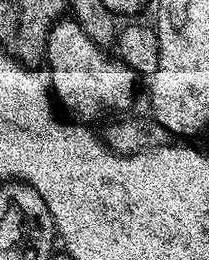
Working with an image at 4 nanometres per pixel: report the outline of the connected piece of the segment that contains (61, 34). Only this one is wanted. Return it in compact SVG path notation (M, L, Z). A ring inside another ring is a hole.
M64 17L59 19L54 25L51 26L49 29L49 33L47 34L47 49L45 52L45 67L46 70L49 72L49 78L51 81L51 90L53 92L54 98L57 100L58 106L60 108L63 107L65 110L68 111L70 118L72 120L78 121L84 125L95 125L95 122L98 121L98 119L106 120L108 117L106 115L111 115L114 113L114 111L123 111L119 113L127 113L130 111L127 111L130 109L131 106L135 103L135 82L137 82L137 76L135 74L135 71L133 69L129 69L129 65L125 65L124 63L119 62L118 58L112 57L111 59L109 56L107 56L108 52L104 50L104 48L99 47L96 43L93 42L93 40L90 39L90 37L83 32L81 29L81 25L77 22L75 22L74 18L71 17Z

